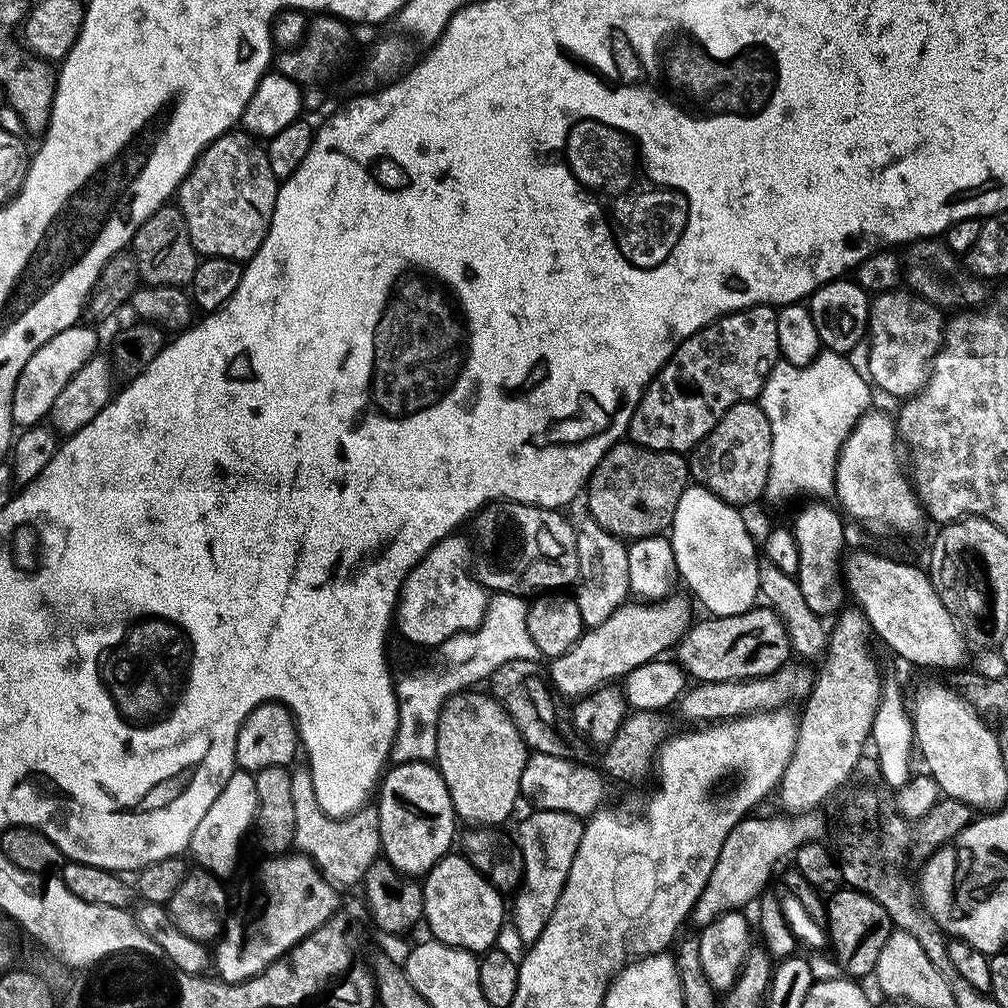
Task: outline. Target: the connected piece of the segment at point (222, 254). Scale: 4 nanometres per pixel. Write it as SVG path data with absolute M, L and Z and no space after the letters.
M233 130L211 144L200 155L200 161L192 167L192 173L184 179L178 193L178 207L185 216L190 238L199 255L209 260L247 262L254 259L270 234L280 185L281 181L271 169L265 145L253 139L248 132Z

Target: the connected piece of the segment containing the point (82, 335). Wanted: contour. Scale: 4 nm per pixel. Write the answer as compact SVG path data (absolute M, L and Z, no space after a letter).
M77 326L58 334L58 338L42 346L42 350L36 352L34 358L30 358L26 370L22 370L16 383L12 403L12 422L17 429L23 430L43 425L51 417L54 402L58 402L62 390L70 386L74 374L78 374L92 361L97 351L96 336L90 329L84 327Z

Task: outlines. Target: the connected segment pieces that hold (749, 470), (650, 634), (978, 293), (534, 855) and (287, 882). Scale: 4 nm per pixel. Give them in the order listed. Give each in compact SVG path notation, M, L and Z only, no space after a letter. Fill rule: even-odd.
M759 403L734 406L690 456L690 476L697 485L739 510L755 500L763 501L770 478L771 422Z
M678 594L651 604L629 602L602 626L581 635L575 647L551 663L552 682L562 695L585 699L599 688L624 680L636 669L661 659L668 650L673 651L693 624L690 604Z
M939 239L917 240L902 256L902 280L915 295L934 307L952 314L957 310L976 310L985 303L985 285ZM909 284L909 285L908 285ZM956 308L956 309L955 309Z
M533 811L533 816L520 828L518 851L524 855L524 880L516 900L516 932L524 946L531 946L542 938L558 902L562 898L562 890L568 885L570 870L574 866L574 858L578 854L578 846L582 846L585 825L582 820L570 813Z
M285 854L265 861L252 884L252 897L244 913L227 925L214 948L215 975L228 984L262 974L339 913L341 893L329 884L313 860L303 854Z

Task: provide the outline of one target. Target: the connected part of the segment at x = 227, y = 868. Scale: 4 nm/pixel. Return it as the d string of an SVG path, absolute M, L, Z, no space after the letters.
M238 770L223 788L222 794L206 814L202 825L198 826L198 834L194 834L191 839L189 853L191 857L194 856L201 869L217 879L227 880L226 878L240 871L242 866L251 860L254 850L256 851L256 844L249 834L255 831L257 804L255 777L249 772Z

